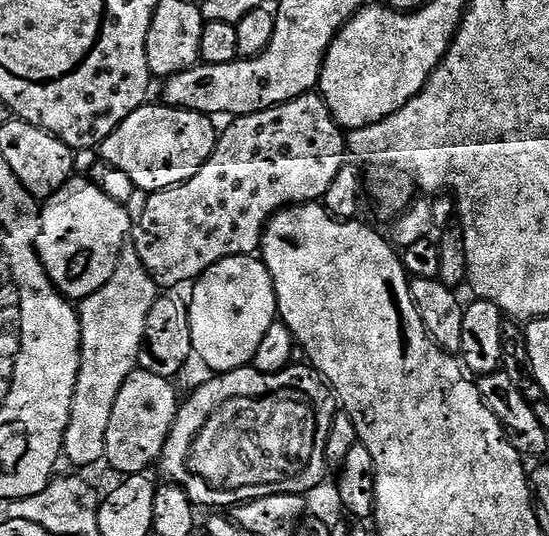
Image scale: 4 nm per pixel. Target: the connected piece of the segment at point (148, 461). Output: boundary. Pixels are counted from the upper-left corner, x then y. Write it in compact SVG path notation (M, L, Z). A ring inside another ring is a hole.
M144 370L133 371L123 382L107 426L105 447L107 464L120 474L144 473L160 461L179 407L179 395L169 384L172 383L166 377Z

